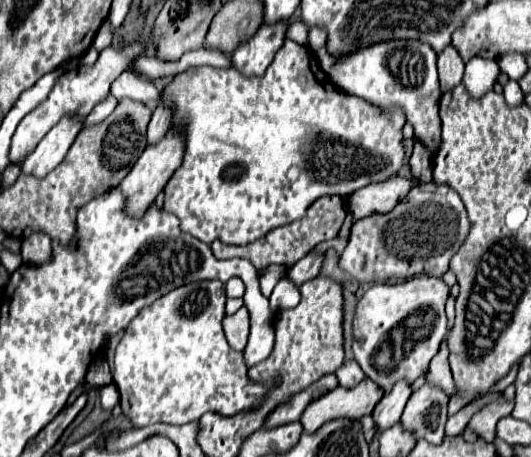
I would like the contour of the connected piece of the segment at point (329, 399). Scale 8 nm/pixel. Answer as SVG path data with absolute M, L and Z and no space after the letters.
M370 378L360 382L356 388L334 388L322 398L314 400L302 414L300 422L306 432L316 432L324 422L334 418L350 418L358 420L366 414L372 414L374 406L382 398L382 388L374 384Z

